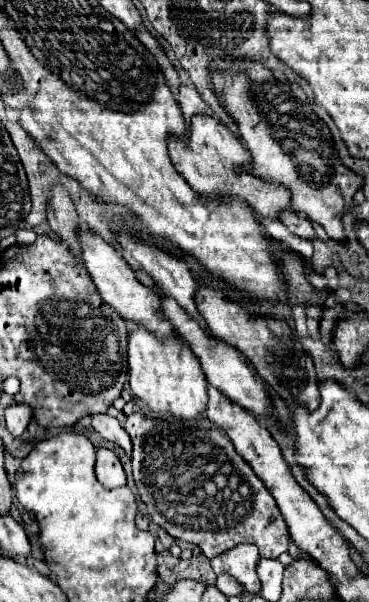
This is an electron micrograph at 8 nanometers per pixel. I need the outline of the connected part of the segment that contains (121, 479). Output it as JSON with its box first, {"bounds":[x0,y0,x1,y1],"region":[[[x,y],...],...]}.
{"bounds":[95,448,127,488],"region":[[[101,448],[97,450],[97,464],[95,464],[97,480],[107,488],[119,488],[127,484],[127,476],[123,472],[123,464],[113,450]]]}

